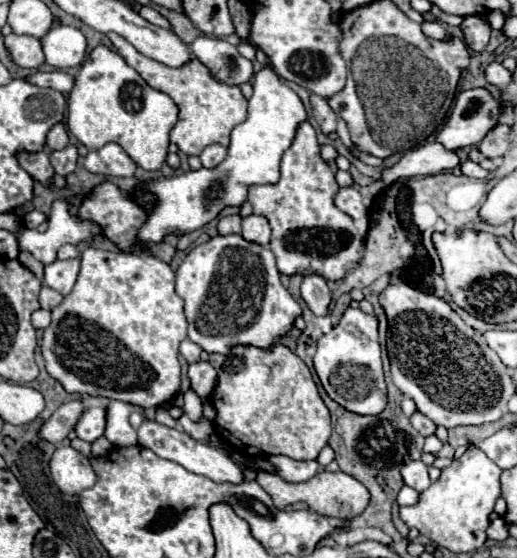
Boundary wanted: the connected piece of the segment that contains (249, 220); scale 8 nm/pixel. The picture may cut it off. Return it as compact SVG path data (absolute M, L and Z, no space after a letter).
M248 215L242 219L242 237L246 241L258 243L266 247L270 243L270 225L264 217L260 215Z

